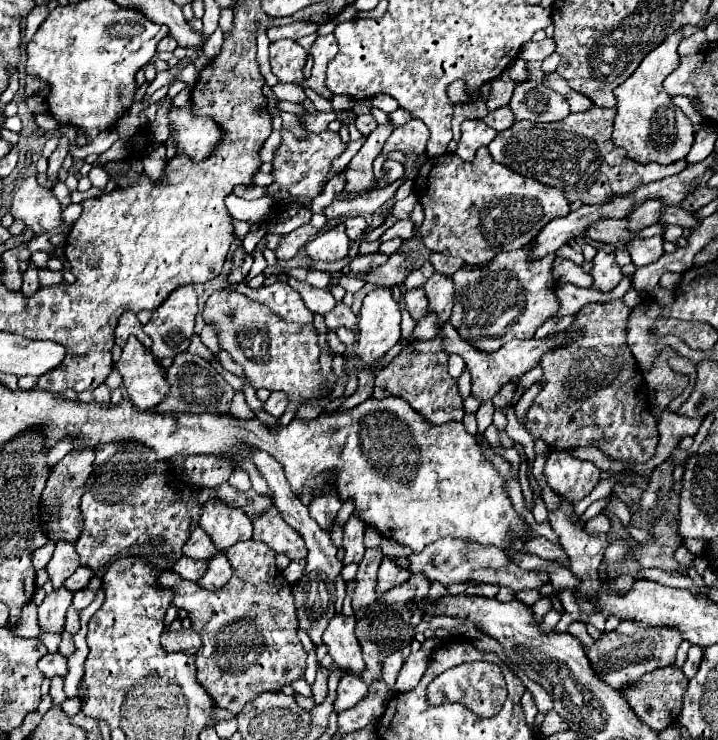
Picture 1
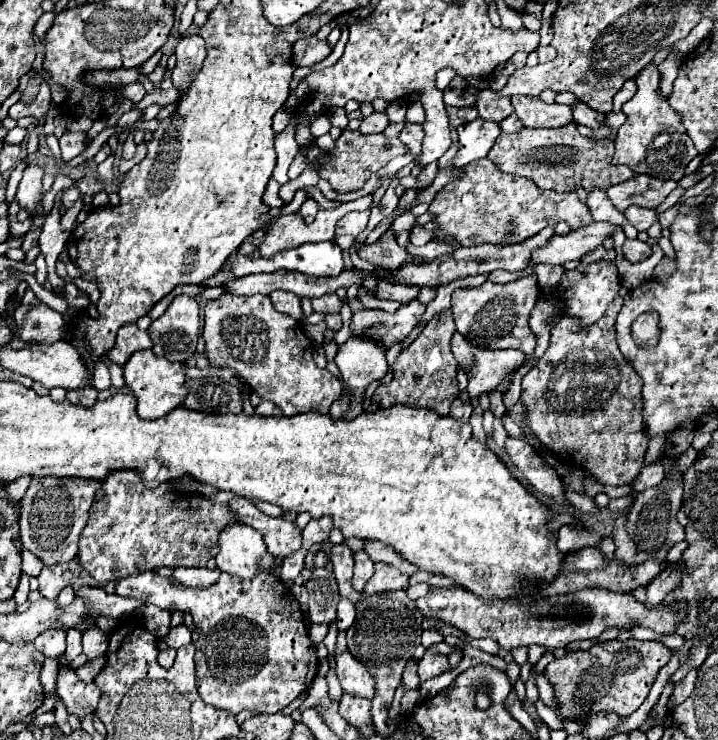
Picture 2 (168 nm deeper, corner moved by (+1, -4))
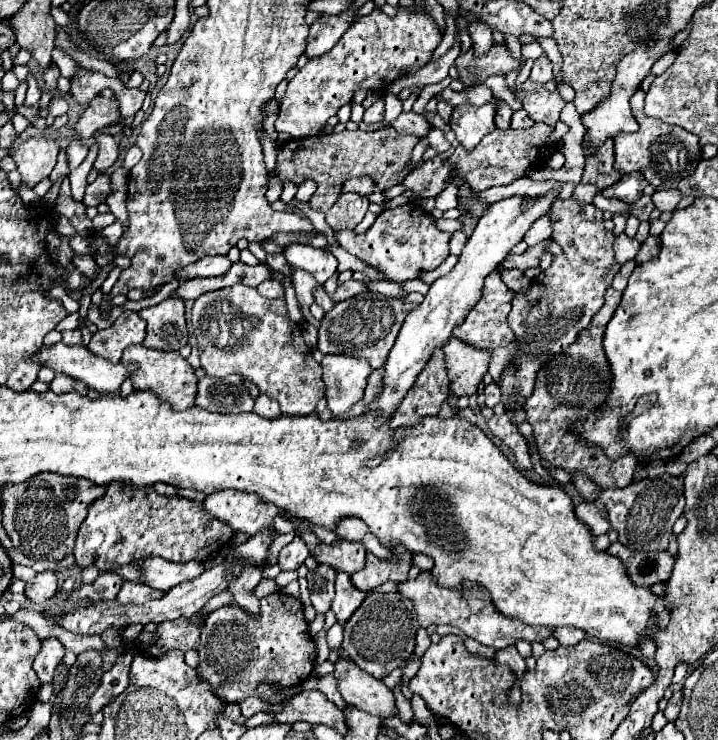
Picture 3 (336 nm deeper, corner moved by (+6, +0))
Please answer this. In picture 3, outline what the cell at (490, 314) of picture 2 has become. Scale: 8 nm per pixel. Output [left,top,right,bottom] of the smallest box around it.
[454,271,514,351]

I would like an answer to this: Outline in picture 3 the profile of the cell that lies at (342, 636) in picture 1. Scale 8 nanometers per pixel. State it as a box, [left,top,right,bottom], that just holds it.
[334,659,398,719]

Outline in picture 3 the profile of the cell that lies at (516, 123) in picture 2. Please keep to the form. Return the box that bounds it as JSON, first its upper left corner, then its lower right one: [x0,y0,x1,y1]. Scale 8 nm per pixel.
[510,109,534,129]

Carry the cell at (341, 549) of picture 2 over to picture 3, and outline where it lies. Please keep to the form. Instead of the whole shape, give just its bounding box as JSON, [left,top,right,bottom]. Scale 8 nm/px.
[332,571,366,625]

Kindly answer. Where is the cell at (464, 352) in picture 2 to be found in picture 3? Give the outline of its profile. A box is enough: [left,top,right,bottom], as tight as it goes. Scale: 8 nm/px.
[446,339,488,397]

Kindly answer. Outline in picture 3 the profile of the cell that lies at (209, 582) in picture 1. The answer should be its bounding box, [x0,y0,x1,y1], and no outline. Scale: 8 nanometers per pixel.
[134,557,204,591]

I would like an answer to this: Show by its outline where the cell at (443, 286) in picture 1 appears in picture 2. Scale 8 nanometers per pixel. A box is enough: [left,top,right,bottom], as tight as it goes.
[371,311,459,415]

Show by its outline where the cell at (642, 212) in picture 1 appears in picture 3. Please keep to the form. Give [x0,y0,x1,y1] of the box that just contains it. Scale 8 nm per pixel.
[500,241,546,269]

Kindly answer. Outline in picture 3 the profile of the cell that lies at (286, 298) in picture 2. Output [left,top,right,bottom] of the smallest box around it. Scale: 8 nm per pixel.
[258,279,284,299]

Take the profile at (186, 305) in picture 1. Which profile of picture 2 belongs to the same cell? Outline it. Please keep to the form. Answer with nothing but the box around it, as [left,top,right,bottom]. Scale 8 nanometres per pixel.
[149,295,199,361]

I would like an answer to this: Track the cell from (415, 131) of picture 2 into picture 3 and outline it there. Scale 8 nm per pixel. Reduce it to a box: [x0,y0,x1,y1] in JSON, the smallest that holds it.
[392,111,428,137]

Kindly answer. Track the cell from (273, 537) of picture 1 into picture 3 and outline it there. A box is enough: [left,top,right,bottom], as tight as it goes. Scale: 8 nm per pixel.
[202,491,278,535]

